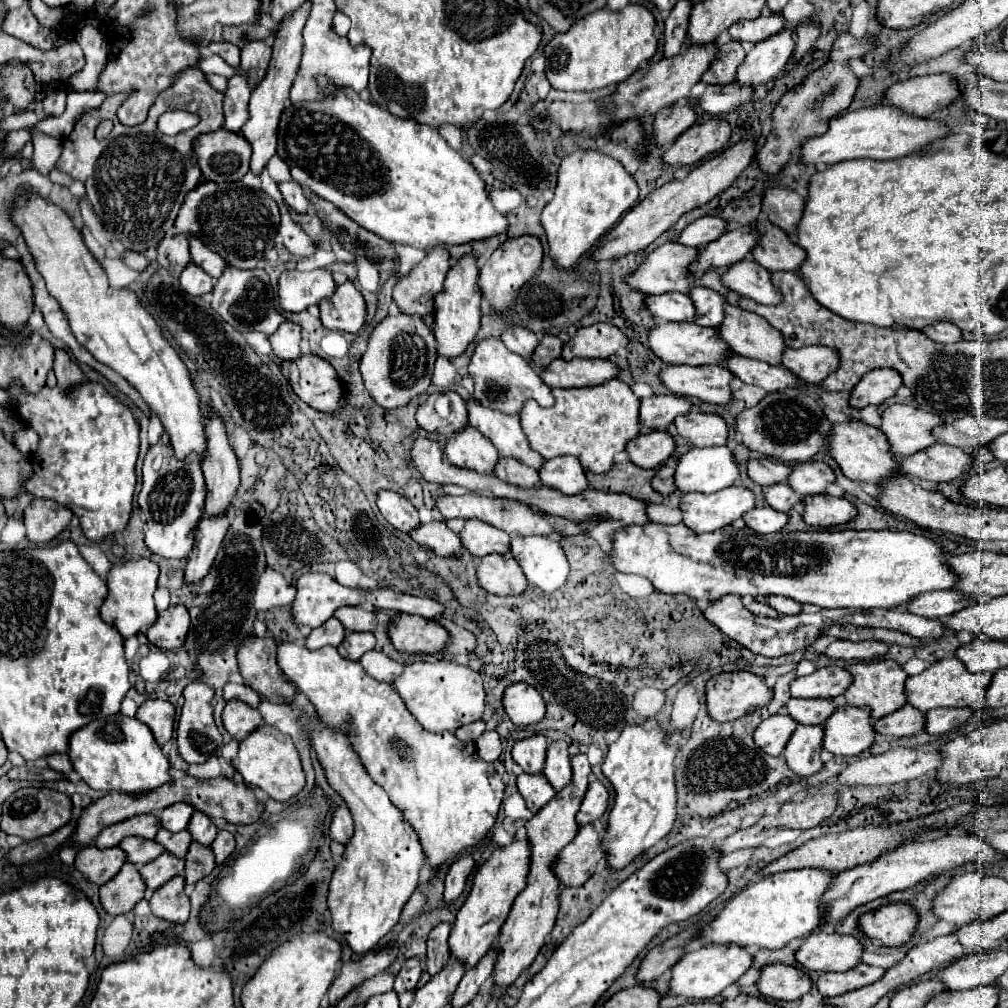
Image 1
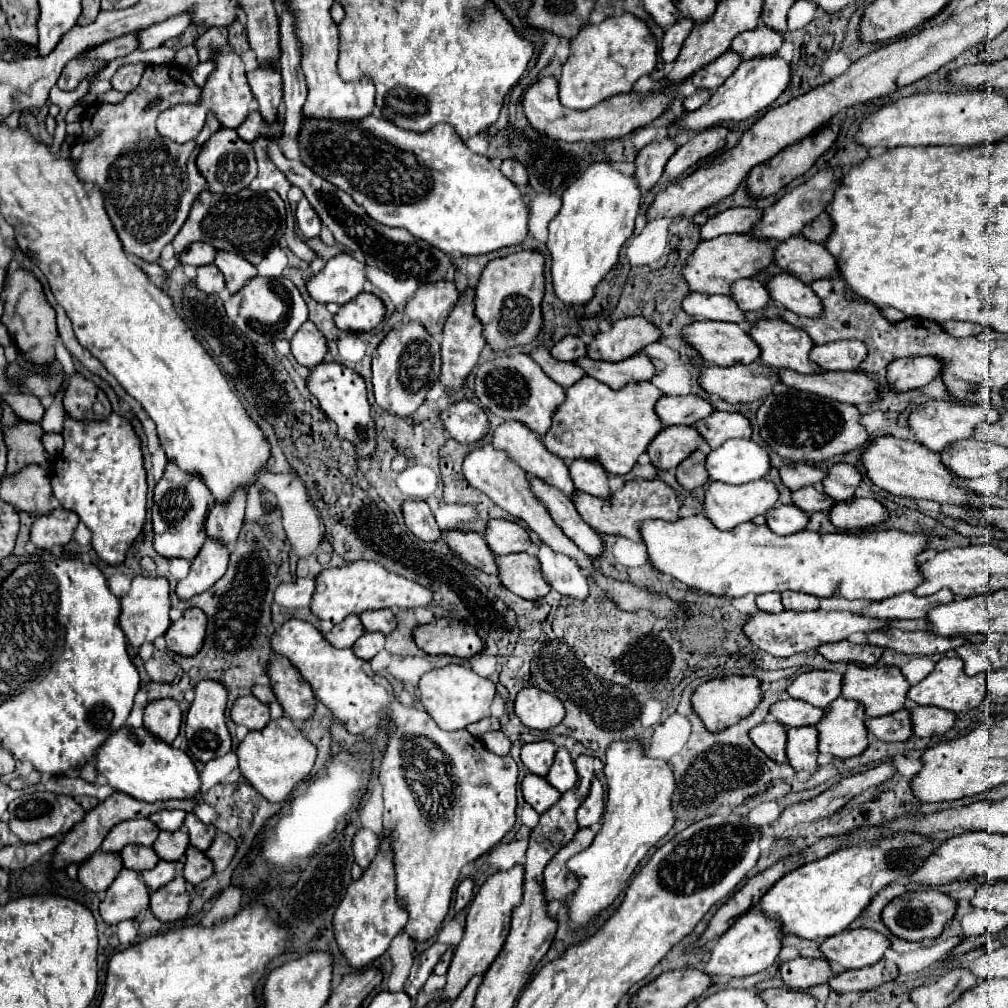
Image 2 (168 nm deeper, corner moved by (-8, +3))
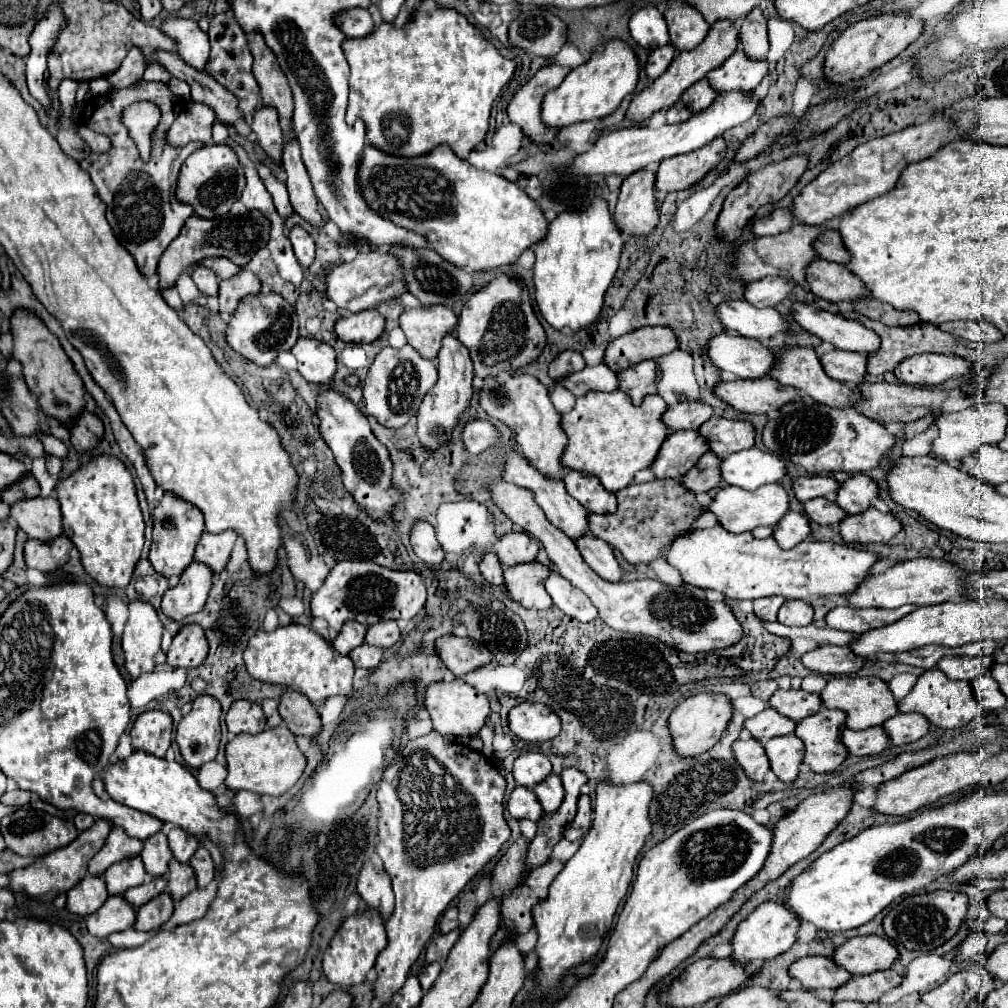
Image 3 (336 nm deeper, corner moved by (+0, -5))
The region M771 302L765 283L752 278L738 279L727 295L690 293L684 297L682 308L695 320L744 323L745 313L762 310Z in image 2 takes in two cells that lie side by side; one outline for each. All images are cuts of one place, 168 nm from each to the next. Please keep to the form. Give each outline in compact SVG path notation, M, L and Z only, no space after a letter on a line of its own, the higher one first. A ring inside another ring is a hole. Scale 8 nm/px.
M752 278L738 279L734 282L729 291L729 297L733 297L738 309L743 310L744 314L762 310L767 303L771 302L765 283Z
M690 293L682 301L684 312L695 320L712 320L720 322L744 323L744 312L738 309L733 297L727 295L710 295Z

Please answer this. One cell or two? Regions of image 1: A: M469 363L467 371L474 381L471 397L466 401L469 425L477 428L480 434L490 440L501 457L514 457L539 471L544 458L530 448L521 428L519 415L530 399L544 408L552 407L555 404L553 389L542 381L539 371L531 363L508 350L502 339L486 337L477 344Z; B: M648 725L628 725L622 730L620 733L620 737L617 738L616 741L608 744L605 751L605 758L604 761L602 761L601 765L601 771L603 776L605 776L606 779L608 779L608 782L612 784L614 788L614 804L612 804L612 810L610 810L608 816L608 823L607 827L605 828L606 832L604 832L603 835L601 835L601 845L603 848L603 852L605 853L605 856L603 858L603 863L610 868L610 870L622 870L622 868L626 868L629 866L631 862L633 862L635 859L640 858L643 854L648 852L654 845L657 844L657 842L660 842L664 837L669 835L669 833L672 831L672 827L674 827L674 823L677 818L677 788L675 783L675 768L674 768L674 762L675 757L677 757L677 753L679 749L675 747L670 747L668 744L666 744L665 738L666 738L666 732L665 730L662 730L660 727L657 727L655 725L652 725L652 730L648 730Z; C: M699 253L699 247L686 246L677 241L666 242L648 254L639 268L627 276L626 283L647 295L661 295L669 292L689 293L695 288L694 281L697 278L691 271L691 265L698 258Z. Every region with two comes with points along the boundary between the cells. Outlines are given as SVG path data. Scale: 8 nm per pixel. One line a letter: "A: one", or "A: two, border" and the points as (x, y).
A: two, border (471, 397), (482, 406), (492, 407), (506, 414), (518, 415)
B: one
C: one

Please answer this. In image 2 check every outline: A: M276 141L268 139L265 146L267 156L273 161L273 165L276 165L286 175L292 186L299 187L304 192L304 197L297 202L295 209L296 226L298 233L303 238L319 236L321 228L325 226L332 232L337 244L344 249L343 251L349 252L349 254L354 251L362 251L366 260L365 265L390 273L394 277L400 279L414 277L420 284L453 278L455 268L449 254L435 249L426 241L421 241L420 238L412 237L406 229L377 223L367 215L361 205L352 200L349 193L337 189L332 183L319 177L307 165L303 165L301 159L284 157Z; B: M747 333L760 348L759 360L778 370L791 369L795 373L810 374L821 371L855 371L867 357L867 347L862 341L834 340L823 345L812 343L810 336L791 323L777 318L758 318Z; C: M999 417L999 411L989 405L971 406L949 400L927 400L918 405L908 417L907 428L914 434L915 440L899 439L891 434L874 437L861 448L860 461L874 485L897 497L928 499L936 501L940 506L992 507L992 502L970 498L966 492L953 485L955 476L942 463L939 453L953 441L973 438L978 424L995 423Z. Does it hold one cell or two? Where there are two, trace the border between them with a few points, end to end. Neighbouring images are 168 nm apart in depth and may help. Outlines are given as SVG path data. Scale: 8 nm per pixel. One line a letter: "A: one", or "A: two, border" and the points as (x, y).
A: two, border (304, 195), (313, 210), (323, 225)
B: two, border (815, 346), (808, 353), (808, 357), (820, 369)
C: two, border (914, 440), (926, 447), (938, 453)

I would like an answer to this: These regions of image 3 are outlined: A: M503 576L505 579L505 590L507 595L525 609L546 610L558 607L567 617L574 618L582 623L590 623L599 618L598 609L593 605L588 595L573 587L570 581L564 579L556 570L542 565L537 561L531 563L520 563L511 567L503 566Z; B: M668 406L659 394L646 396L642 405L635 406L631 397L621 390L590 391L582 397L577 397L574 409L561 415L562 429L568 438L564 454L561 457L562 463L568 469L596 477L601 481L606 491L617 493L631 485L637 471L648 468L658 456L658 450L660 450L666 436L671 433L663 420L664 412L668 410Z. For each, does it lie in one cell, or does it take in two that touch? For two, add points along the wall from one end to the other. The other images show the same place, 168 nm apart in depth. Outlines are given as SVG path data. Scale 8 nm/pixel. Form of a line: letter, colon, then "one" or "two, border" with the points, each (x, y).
A: two, border (552, 570), (544, 581), (544, 587), (554, 605)
B: one

